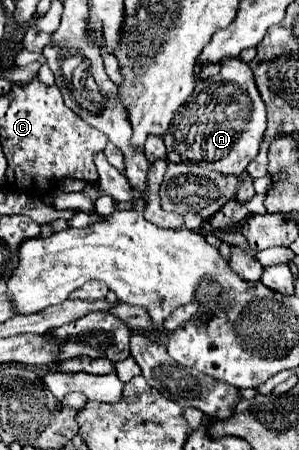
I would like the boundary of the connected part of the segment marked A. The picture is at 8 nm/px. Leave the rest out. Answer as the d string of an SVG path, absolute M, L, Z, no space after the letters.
M226 57L220 61L222 69L216 77L208 77L204 81L198 81L192 99L188 99L178 111L174 113L172 125L164 133L164 143L168 151L168 161L170 163L190 163L190 165L200 165L206 169L214 169L224 175L242 175L248 167L248 163L258 155L258 147L262 143L264 131L266 131L266 107L258 95L252 71L248 63L244 63L238 57Z

